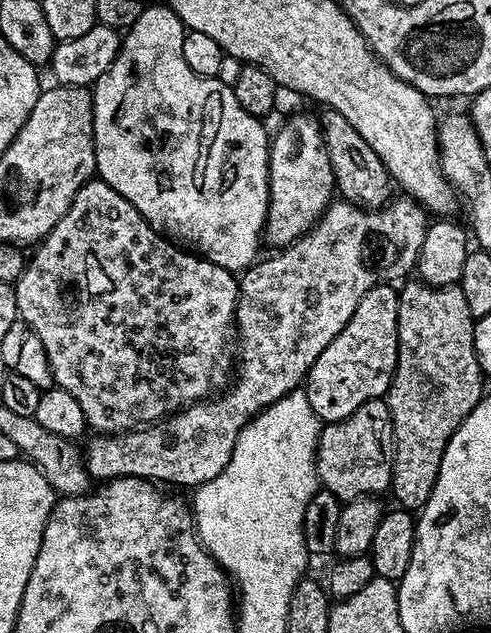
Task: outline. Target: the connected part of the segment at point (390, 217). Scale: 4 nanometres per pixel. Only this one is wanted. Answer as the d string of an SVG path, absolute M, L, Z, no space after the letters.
M343 198L335 199L328 205L325 212L314 224L310 231L305 232L301 238L290 244L289 247L281 249L277 254L270 254L265 258L259 259L250 265L241 273L238 282L238 305L236 306L236 314L234 315L234 323L236 325L236 375L233 377L232 383L221 394L215 395L213 398L199 400L196 404L188 404L185 408L169 415L164 420L157 421L149 426L135 428L131 431L121 434L94 434L91 440L84 444L84 459L86 468L90 471L91 477L95 481L105 482L108 480L119 480L121 476L135 476L141 480L157 482L159 485L179 484L182 488L193 490L199 488L204 482L212 482L212 478L216 478L216 474L220 474L220 470L224 470L224 466L228 466L228 462L232 458L232 450L238 441L240 430L245 424L250 423L259 412L264 411L269 404L274 404L280 398L284 398L288 393L295 391L310 375L310 368L316 362L316 358L326 347L332 342L332 338L336 338L336 334L340 334L340 330L344 330L344 326L348 326L348 318L352 318L352 314L356 310L356 306L360 306L360 298L364 298L364 294L368 294L368 290L372 290L377 284L385 284L387 282L398 282L415 271L418 263L418 255L420 254L420 246L424 246L424 234L428 223L428 213L421 204L409 198L391 199L389 203L383 205L377 211L369 211L359 208L355 204Z

